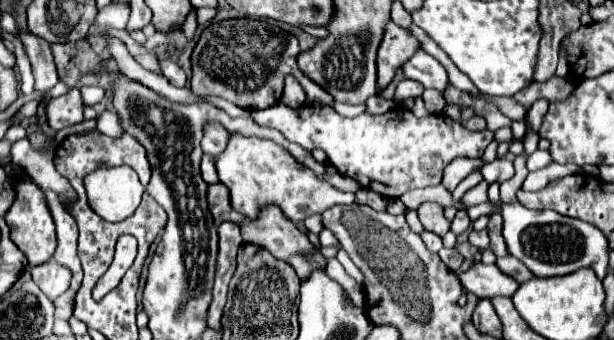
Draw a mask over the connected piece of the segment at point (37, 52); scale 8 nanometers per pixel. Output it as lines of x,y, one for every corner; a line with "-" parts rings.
17,29
17,37
21,39
21,43
29,55
33,75
35,75
35,89
49,91
59,81
51,45
47,41
43,41
41,37
33,37
33,33
21,31
21,29

